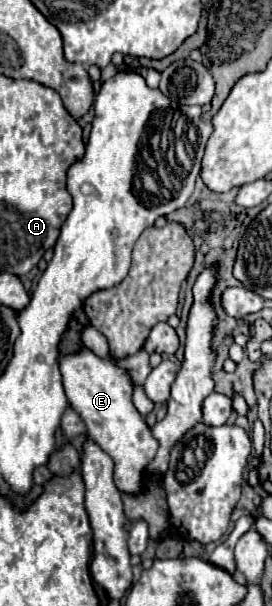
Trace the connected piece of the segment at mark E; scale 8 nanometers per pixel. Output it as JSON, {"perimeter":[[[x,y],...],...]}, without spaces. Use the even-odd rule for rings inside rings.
{"perimeter":[[[83,348],[79,354],[61,356],[61,374],[69,404],[85,420],[89,436],[115,462],[115,486],[123,494],[139,494],[145,484],[145,464],[153,460],[157,452],[157,440],[153,438],[145,418],[133,406],[133,384],[129,376],[109,360],[97,358],[87,348]]]}

